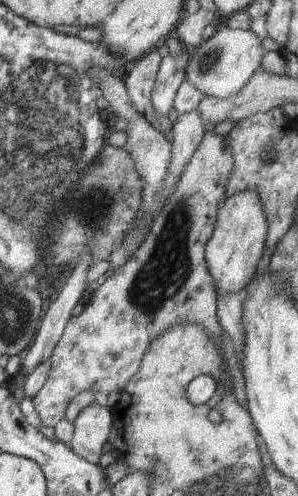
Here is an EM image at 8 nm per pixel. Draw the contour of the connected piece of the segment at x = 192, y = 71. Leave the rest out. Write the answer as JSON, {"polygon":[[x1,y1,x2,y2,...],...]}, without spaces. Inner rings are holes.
{"polygon":[[224,28,198,47,188,48,186,78,199,87,205,96,226,99,237,94,257,71,261,71,266,50,260,38,251,30]]}

